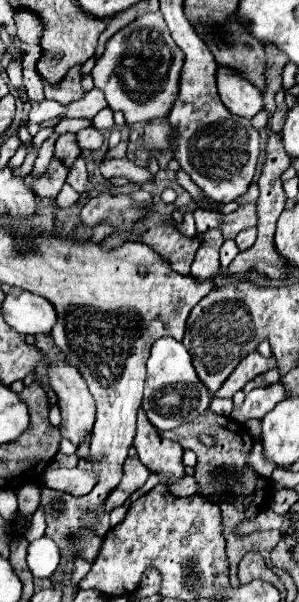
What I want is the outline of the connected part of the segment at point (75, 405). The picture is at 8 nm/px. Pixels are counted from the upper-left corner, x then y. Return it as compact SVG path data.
M51 363L49 377L61 405L61 435L79 447L91 437L97 413L95 399L91 397L79 371L69 363Z

